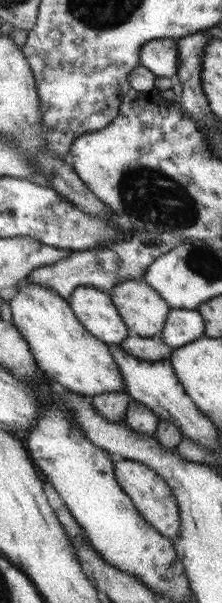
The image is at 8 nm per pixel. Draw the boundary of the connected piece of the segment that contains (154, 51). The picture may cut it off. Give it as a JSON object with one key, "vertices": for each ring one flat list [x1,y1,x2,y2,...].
{"vertices":[[176,39,153,40,142,47,139,53,140,64,155,75,166,78,177,76,180,57]]}

